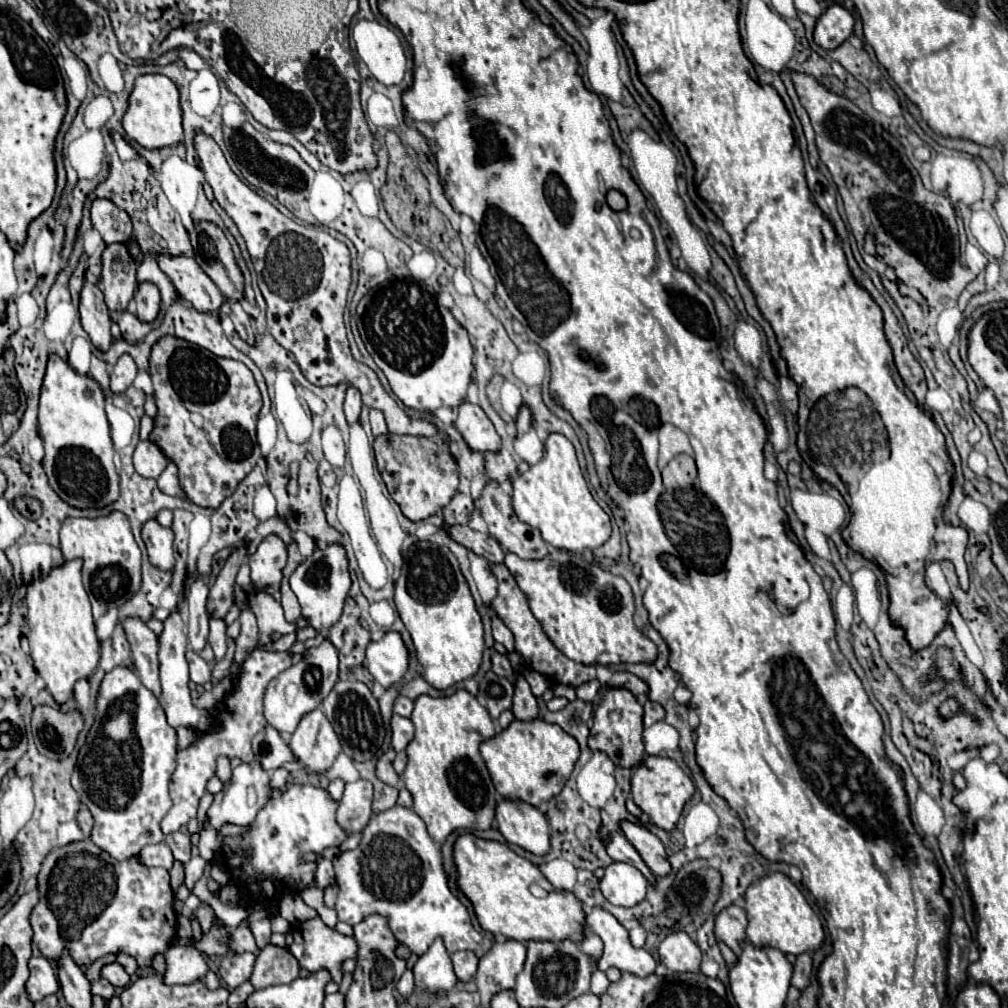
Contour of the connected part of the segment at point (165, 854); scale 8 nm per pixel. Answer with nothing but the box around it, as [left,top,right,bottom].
[137,843,173,869]

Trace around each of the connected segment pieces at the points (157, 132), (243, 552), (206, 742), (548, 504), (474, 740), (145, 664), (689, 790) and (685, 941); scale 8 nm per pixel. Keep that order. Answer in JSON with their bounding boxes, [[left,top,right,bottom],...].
[[123,75,183,149],[207,547,247,619],[161,649,291,835],[513,433,611,551],[403,691,497,843],[123,617,161,697],[631,757,695,831],[659,931,701,973]]

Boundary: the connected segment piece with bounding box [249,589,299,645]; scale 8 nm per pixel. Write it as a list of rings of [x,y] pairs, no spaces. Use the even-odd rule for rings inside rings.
[[[253,589],[249,595],[249,605],[257,617],[259,629],[261,629],[261,641],[259,645],[271,643],[269,635],[273,631],[287,635],[287,633],[297,633],[297,621],[287,621],[283,617],[281,605],[275,601],[275,597],[263,589]]]

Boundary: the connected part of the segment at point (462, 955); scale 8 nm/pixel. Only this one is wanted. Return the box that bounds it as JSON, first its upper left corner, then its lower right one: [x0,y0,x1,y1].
[451,951,477,983]

